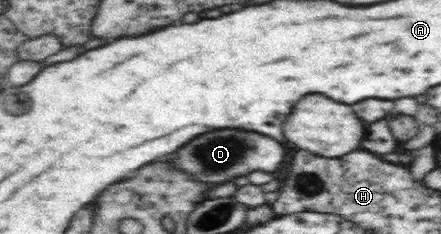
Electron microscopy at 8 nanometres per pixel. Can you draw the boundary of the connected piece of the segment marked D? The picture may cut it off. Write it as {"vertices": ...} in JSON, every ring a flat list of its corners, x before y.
{"vertices":[[217,130,203,134,195,142,189,142,177,152,177,158,171,160,177,168,192,174,203,182,226,182,235,176,245,176,253,170,275,172,285,162,285,148,273,138,259,136,257,132,241,132,241,130]]}

